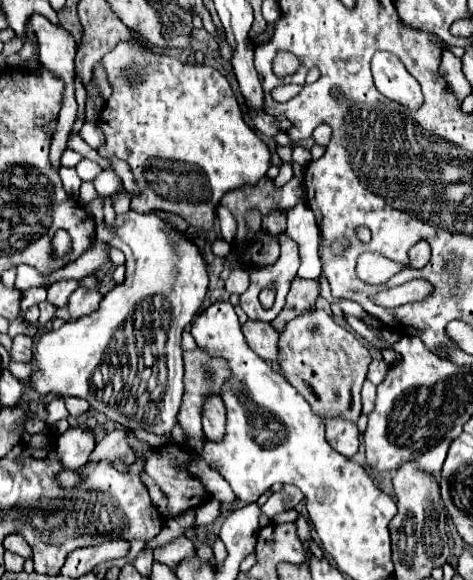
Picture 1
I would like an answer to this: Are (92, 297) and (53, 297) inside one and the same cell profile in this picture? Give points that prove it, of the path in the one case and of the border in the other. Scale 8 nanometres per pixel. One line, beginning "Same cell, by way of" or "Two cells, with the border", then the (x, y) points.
Two cells, with the border (68, 306), (69, 297), (79, 287), (82, 286)

